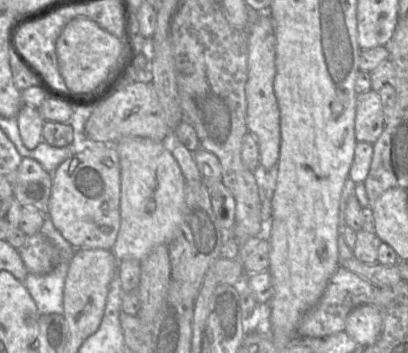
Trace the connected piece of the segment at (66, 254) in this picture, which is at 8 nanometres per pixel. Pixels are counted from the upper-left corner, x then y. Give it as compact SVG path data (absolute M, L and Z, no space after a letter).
M45 216L40 232L57 248L59 262L47 274L29 273L22 283L34 300L40 315L52 313L63 315L65 280L76 249L54 227L48 216Z

